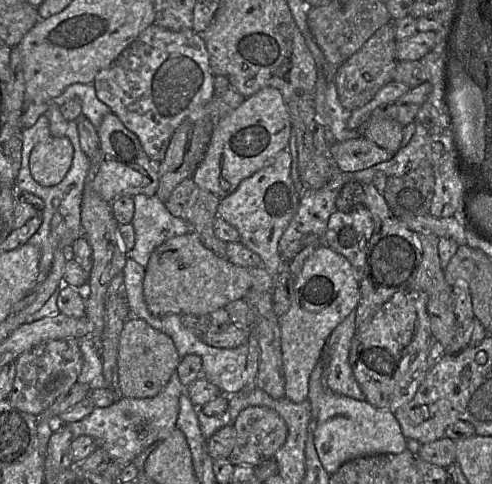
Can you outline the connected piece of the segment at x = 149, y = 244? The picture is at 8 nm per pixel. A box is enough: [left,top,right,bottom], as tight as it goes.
[125,194,192,267]

